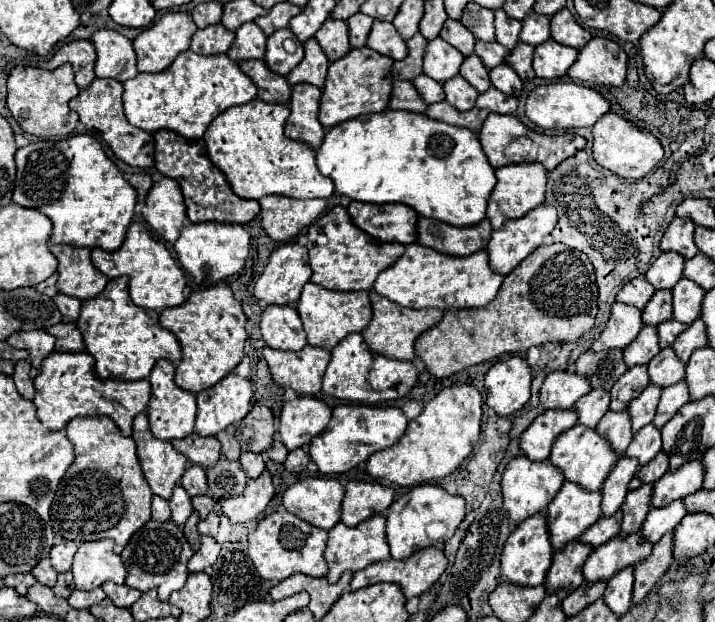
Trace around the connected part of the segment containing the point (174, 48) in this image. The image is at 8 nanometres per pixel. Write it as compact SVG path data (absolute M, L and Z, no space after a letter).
M166 12L156 24L146 28L134 40L138 72L162 72L174 58L188 50L192 34L198 30L186 12Z

